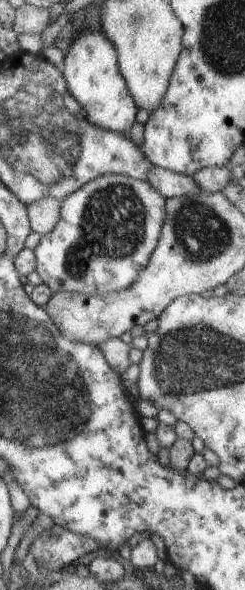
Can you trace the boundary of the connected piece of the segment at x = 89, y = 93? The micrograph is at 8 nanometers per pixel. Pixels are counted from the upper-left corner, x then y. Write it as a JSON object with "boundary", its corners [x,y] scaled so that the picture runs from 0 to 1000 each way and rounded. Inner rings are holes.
{"boundary":[[[363,49],[322,56],[265,88],[257,114],[253,127],[282,159],[327,175],[355,208],[420,222],[522,227],[555,207],[563,185],[518,151],[518,141],[494,131],[478,86],[424,56]]]}

